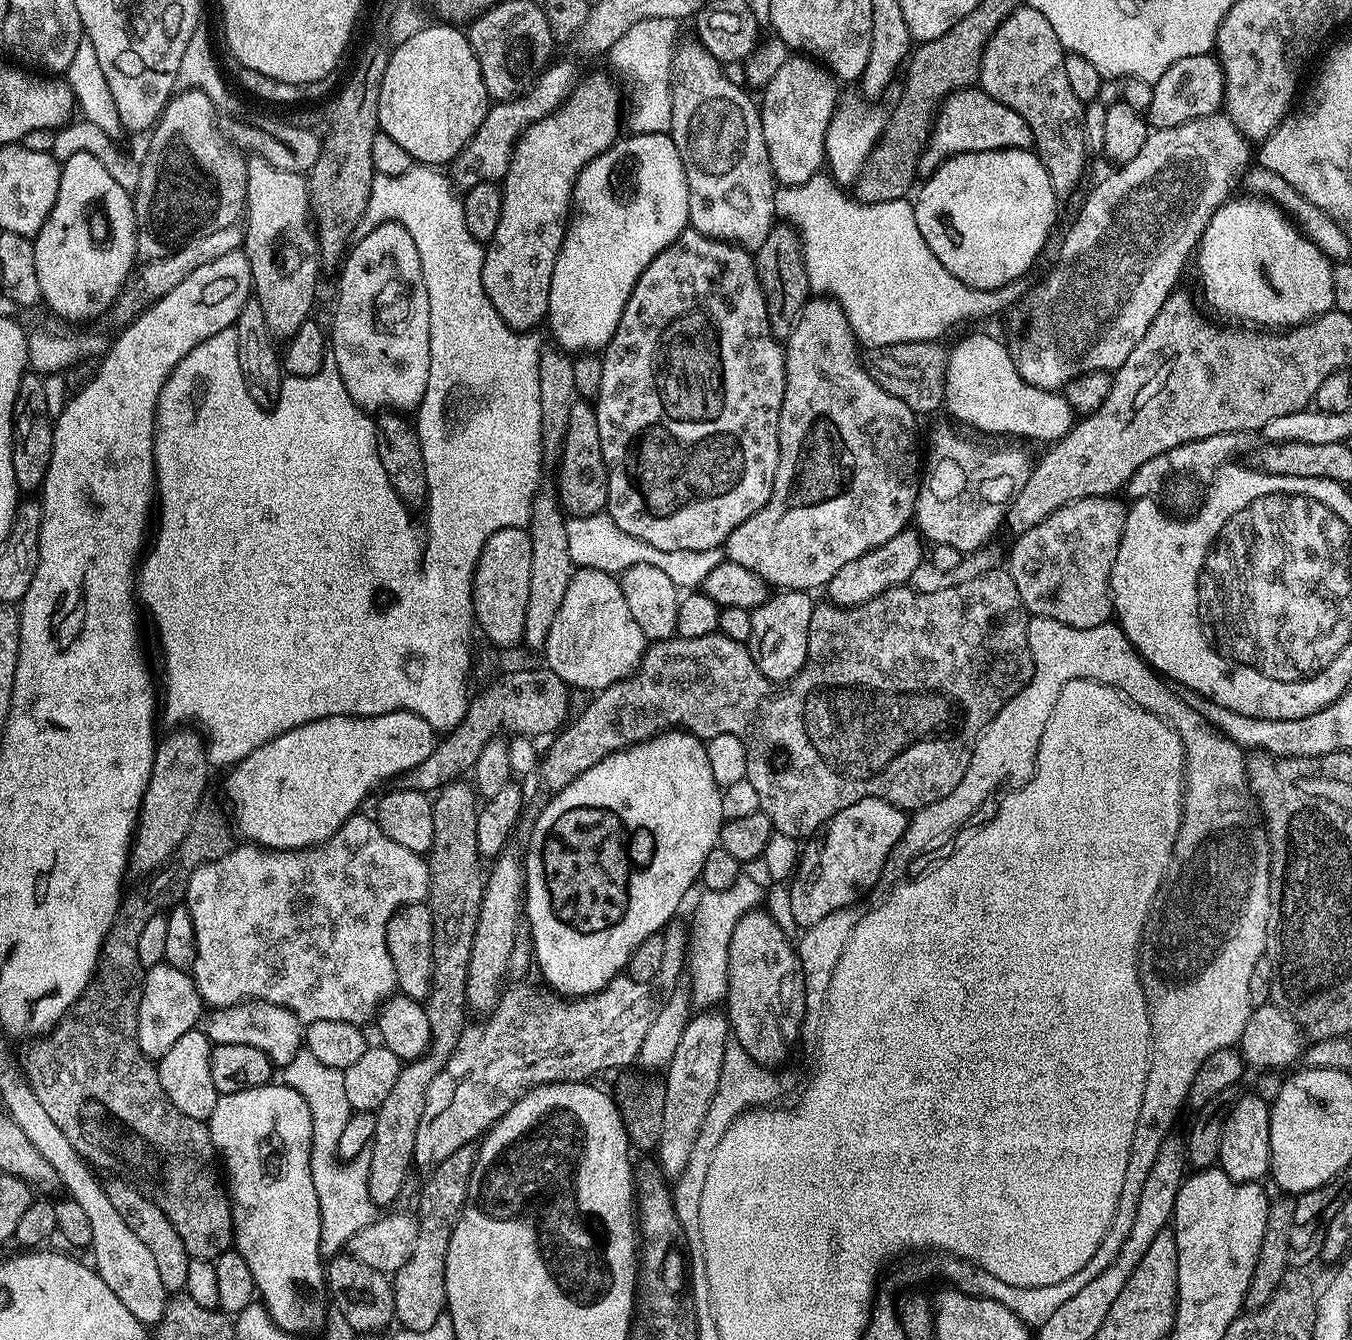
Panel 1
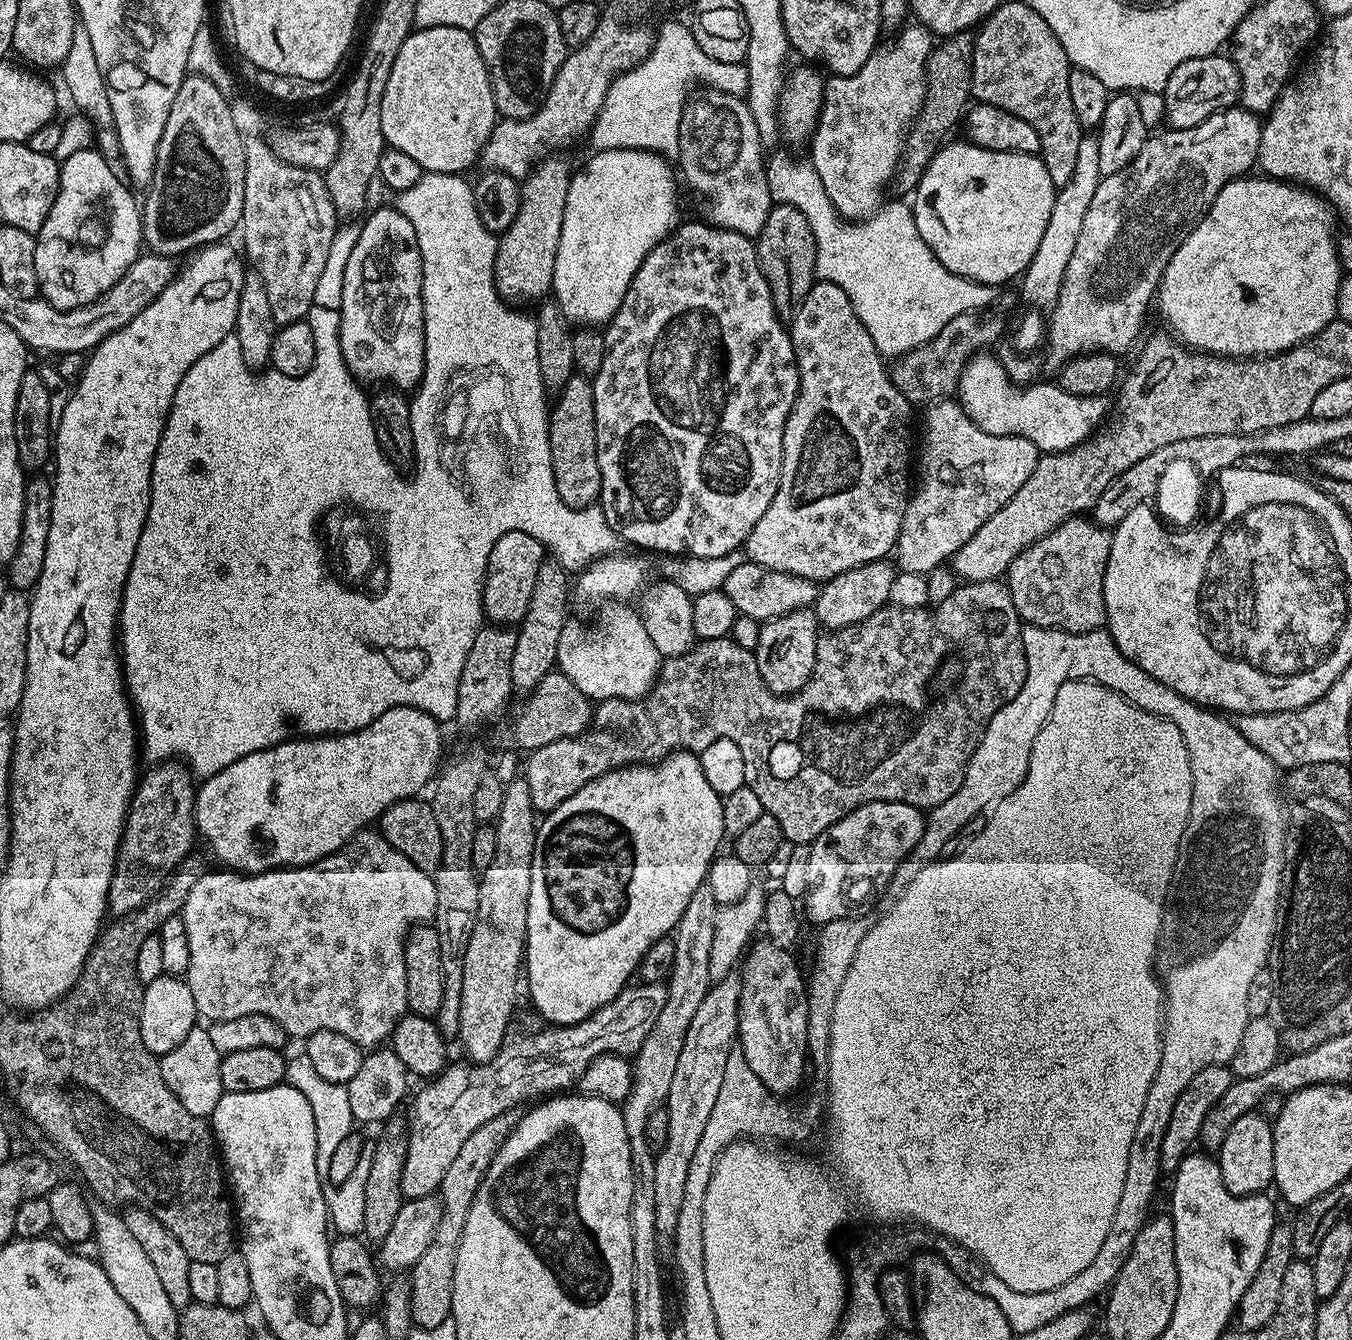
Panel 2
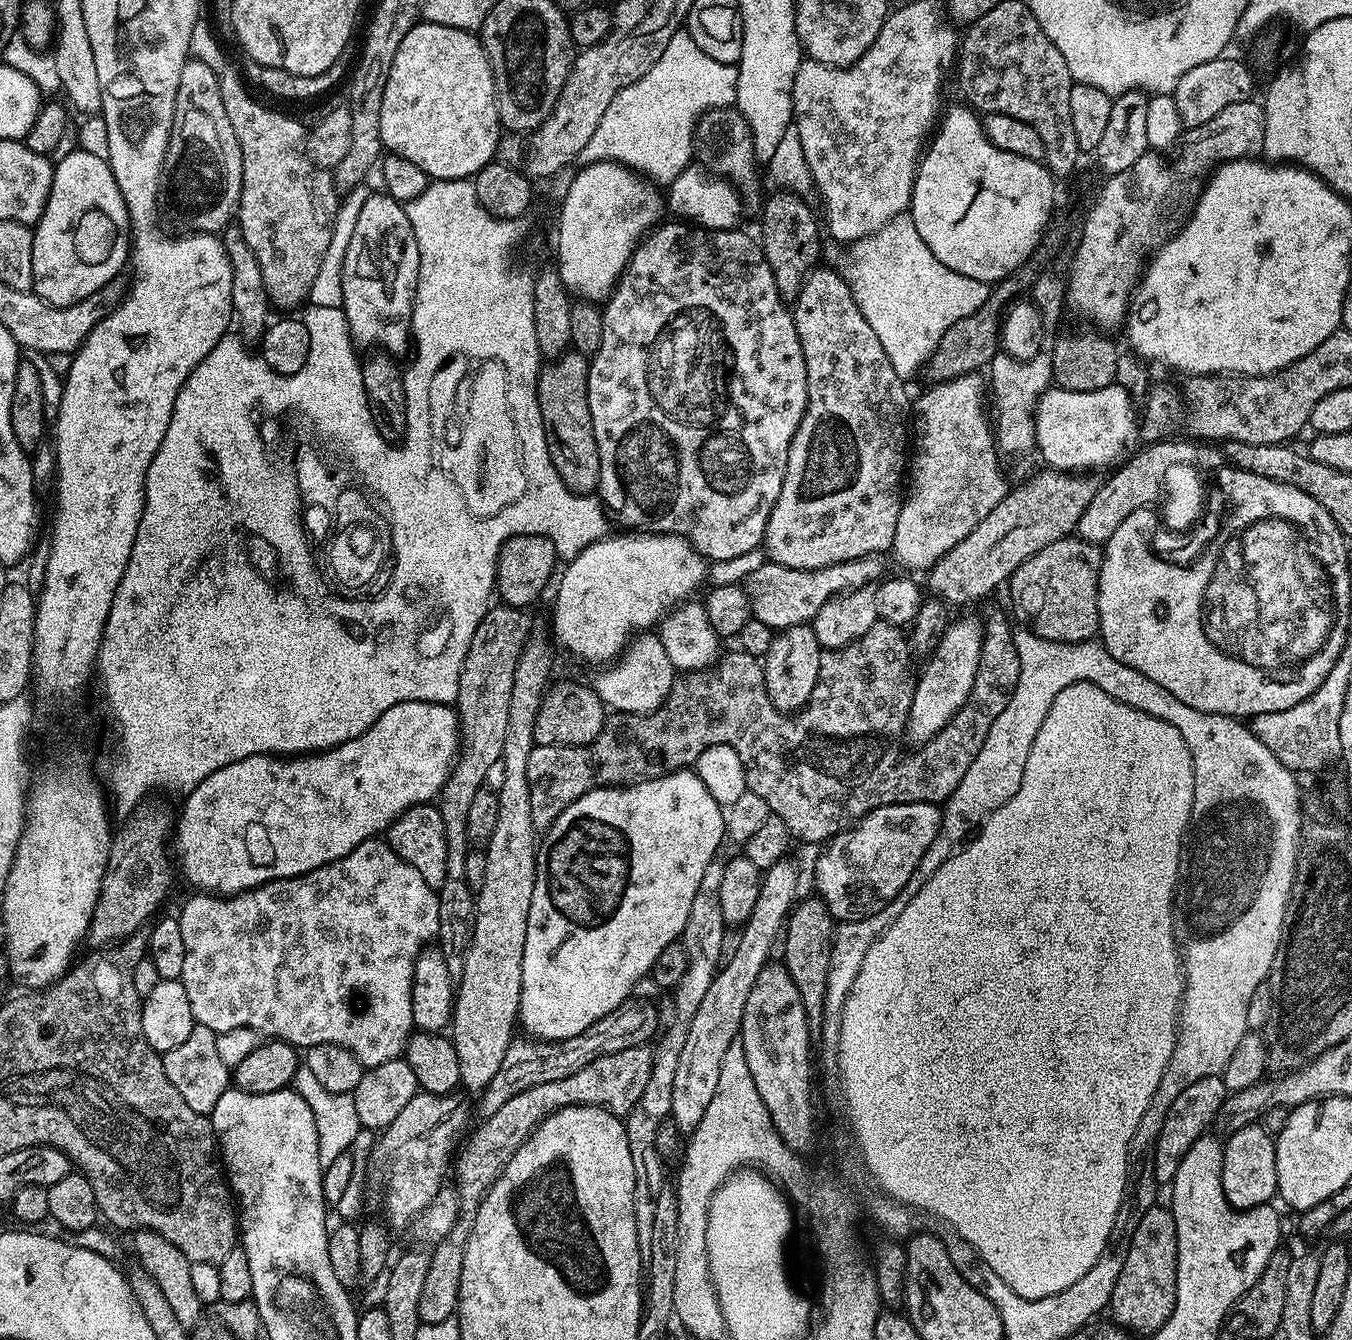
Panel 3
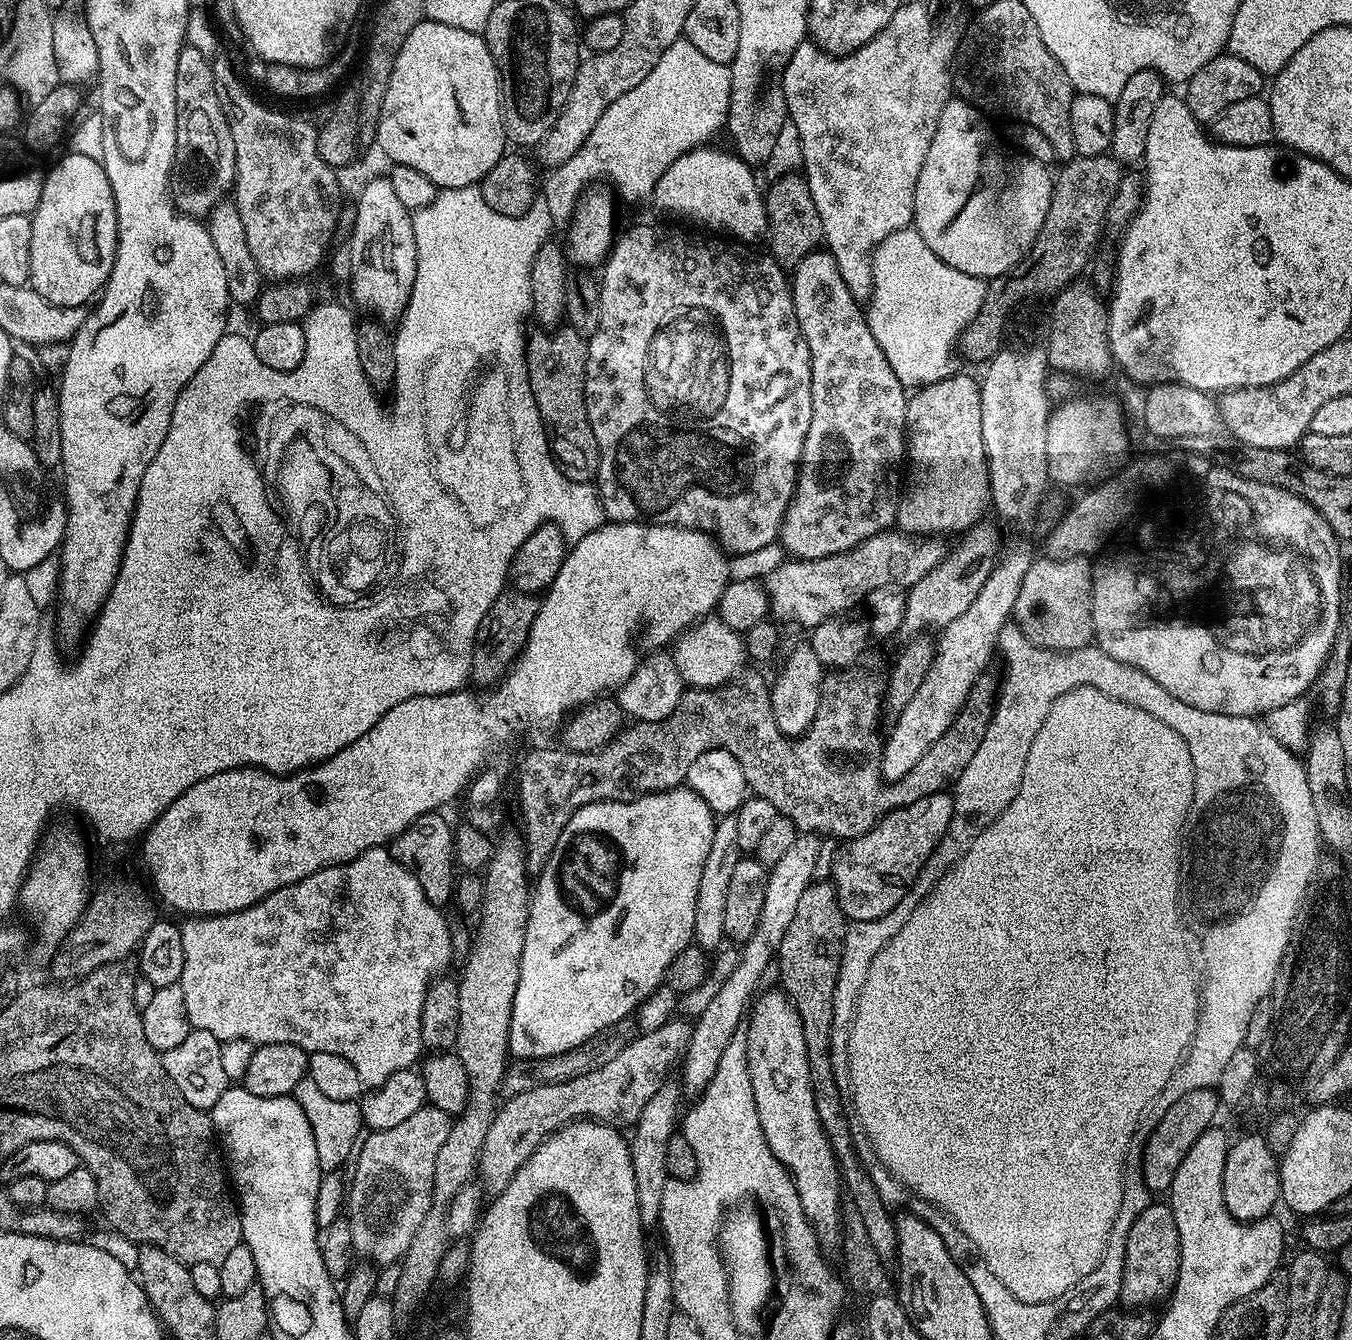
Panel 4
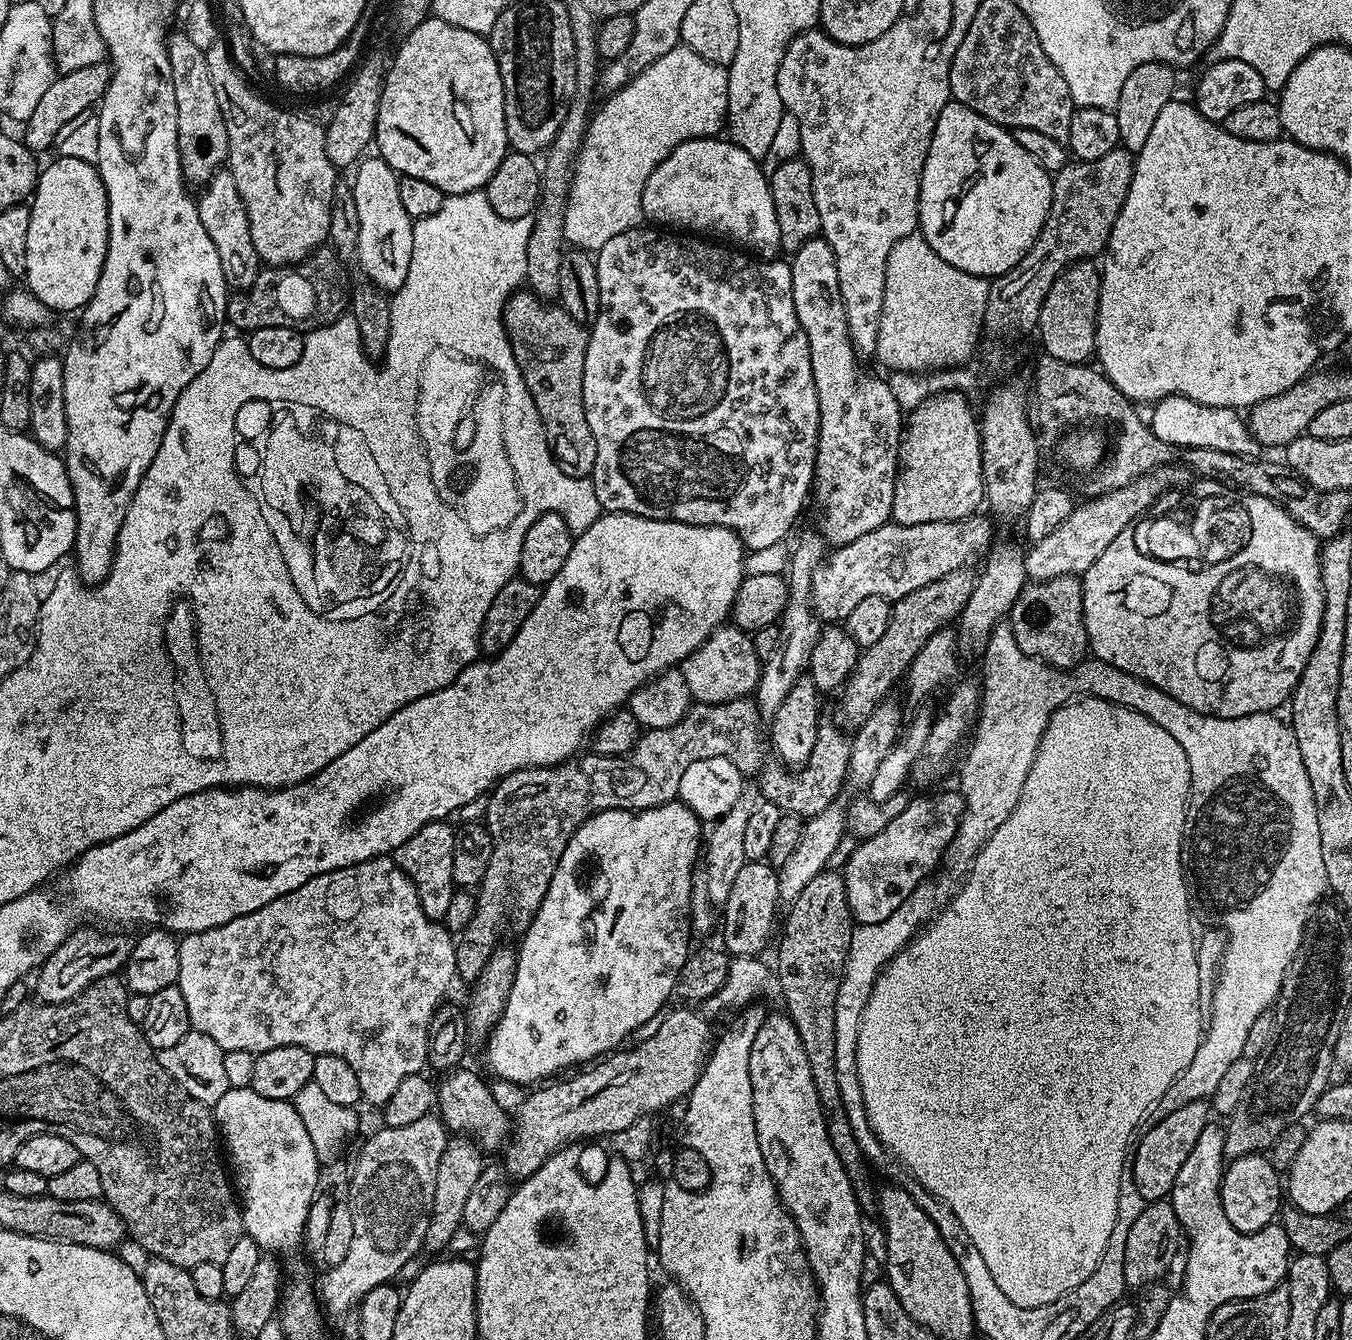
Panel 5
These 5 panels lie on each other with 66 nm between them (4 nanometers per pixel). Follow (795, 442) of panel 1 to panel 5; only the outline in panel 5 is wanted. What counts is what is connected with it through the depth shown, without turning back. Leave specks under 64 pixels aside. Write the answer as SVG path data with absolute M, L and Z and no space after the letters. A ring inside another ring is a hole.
M823 235L791 253L790 263L794 310L802 330L806 330L820 411L814 500L824 511L823 539L839 546L892 520L902 409L887 379L860 376L858 353L846 322L846 306L842 306L838 290L838 262L834 262L834 250L830 250Z

